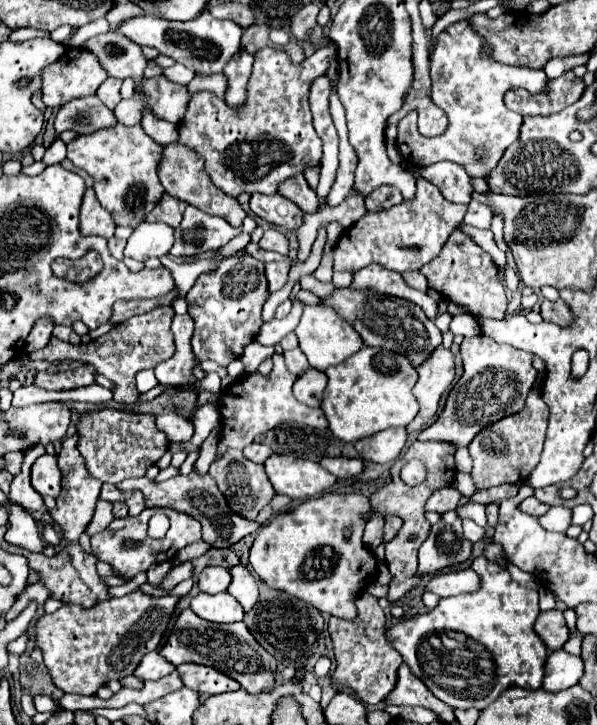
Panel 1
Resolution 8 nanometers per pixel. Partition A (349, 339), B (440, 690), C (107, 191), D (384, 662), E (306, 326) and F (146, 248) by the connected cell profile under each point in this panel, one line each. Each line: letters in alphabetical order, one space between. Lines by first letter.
A E
B
C
D
F

